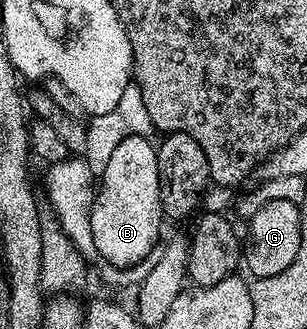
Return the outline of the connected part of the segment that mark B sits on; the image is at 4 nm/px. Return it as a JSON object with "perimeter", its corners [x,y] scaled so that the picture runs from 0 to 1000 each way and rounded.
{"perimeter":[[[469,410],[414,413],[394,429],[362,468],[345,520],[322,538],[322,565],[303,599],[296,720],[309,733],[316,775],[342,784],[375,818],[436,812],[443,799],[463,799],[476,781],[502,772],[515,748],[511,723],[524,714],[531,657],[518,599],[518,489],[511,486],[511,447],[485,438],[485,429]]]}

